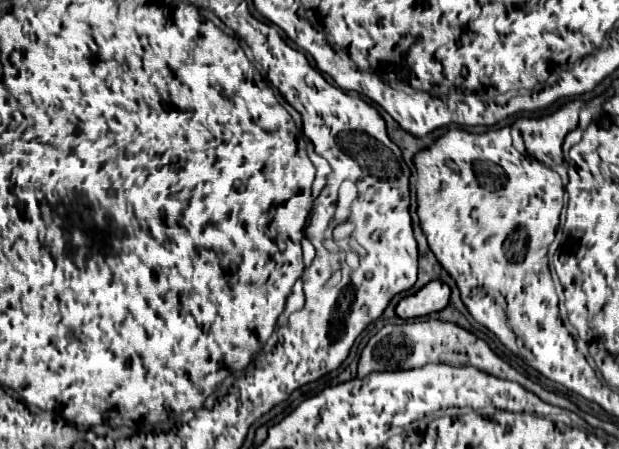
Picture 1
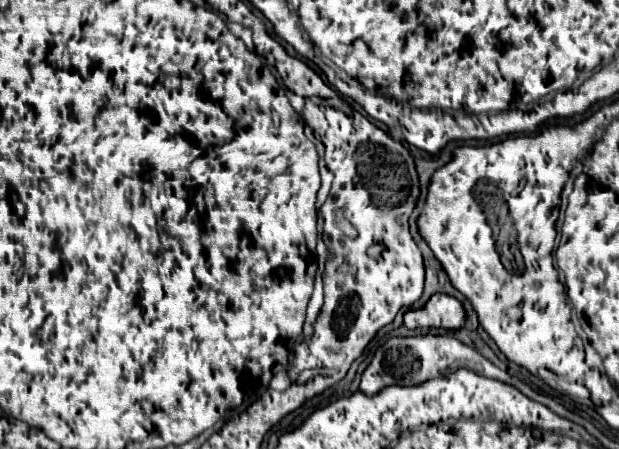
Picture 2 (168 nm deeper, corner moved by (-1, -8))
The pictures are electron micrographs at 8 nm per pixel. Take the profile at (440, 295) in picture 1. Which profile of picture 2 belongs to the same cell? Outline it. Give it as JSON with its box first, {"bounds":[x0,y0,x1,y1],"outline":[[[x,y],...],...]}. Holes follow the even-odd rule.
{"bounds":[404,294,466,330],"outline":[[[434,294],[422,308],[404,314],[404,326],[416,328],[446,328],[458,330],[464,326],[466,312],[462,304],[448,294]]]}

